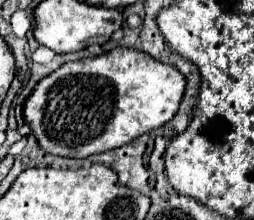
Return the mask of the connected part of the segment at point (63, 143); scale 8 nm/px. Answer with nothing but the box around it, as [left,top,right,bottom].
[24,48,186,158]

